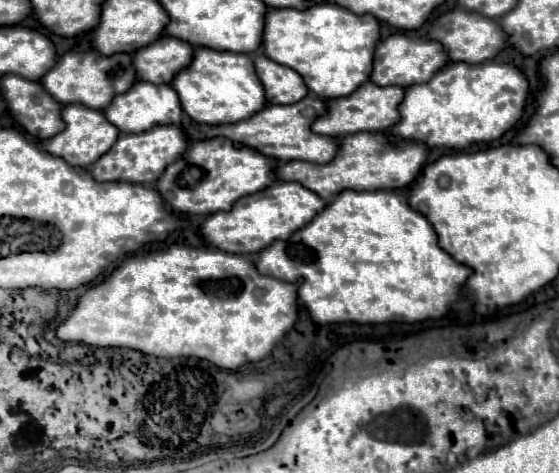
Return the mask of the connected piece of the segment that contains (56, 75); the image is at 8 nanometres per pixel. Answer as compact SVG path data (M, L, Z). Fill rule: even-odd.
M88 50L78 54L76 52L64 54L58 60L58 64L42 78L42 84L46 84L46 90L62 104L82 102L82 106L106 110L114 100L114 96L124 94L136 80L138 76L130 54L118 52L114 56L102 56L98 50Z

